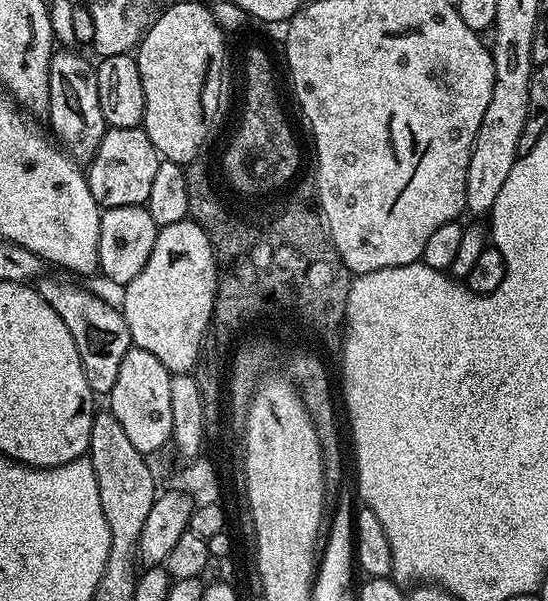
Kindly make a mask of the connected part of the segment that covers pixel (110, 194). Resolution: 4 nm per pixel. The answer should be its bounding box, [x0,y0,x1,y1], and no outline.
[87,126,161,209]

